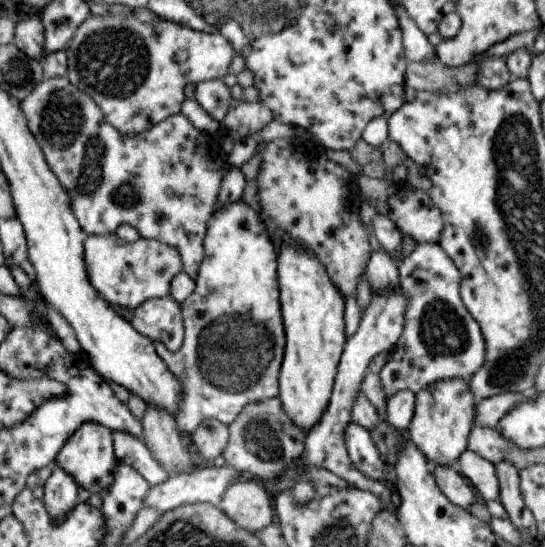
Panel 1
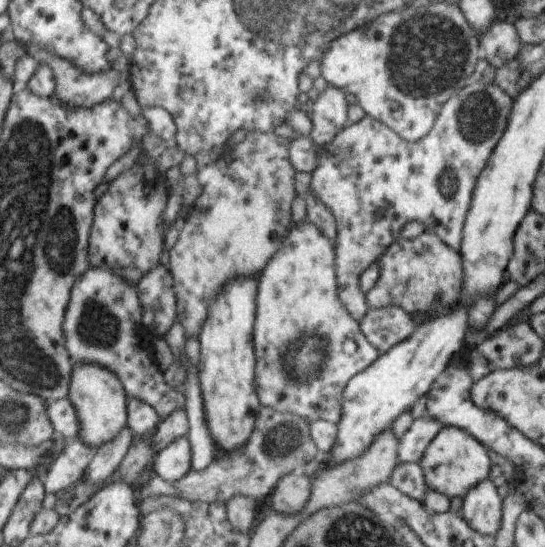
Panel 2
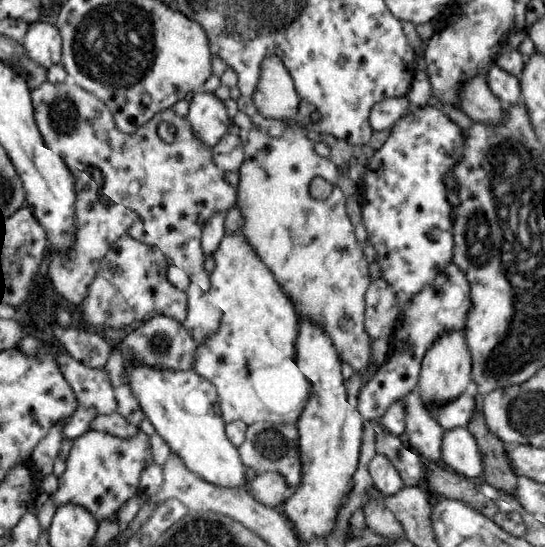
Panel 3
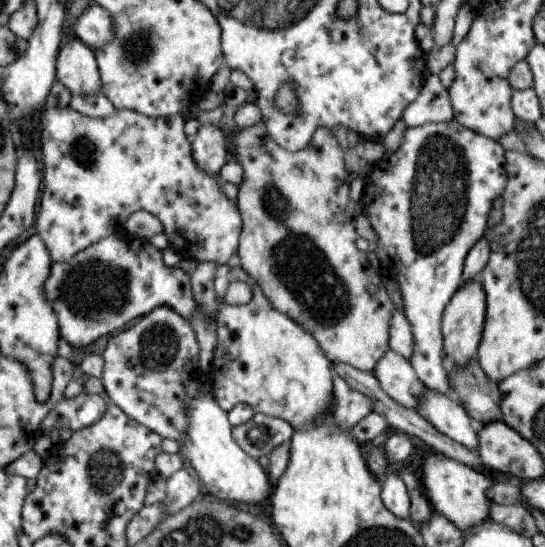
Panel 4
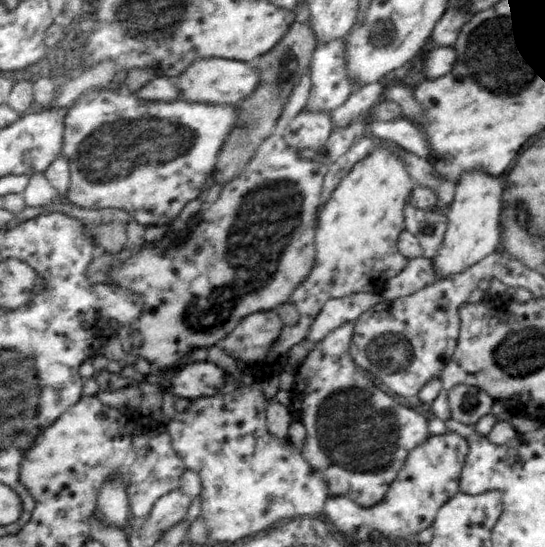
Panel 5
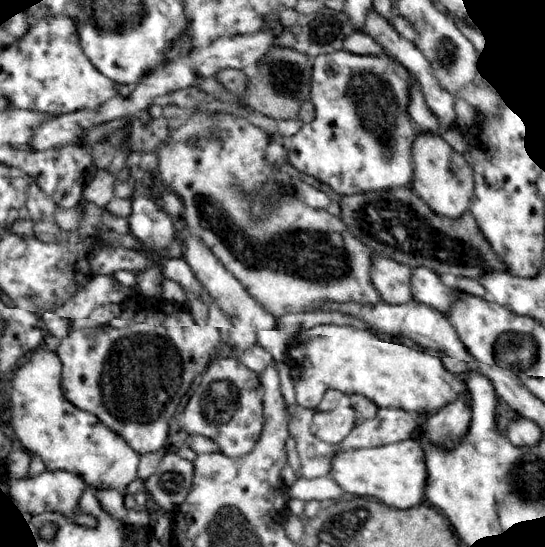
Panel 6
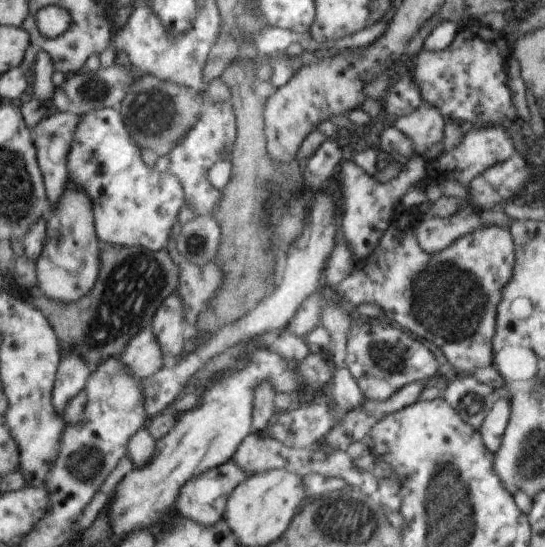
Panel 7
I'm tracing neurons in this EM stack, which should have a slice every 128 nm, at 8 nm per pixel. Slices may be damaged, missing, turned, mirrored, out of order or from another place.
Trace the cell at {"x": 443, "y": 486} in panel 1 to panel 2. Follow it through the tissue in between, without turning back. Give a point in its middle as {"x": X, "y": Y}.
{"x": 106, "y": 459}

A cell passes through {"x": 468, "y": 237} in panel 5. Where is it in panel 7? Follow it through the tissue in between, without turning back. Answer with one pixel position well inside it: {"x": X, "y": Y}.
{"x": 259, "y": 510}

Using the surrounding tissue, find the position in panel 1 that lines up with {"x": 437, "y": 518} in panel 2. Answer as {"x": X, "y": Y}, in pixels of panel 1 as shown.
{"x": 107, "y": 518}

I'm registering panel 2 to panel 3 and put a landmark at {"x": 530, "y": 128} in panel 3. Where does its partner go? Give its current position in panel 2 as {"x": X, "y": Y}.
{"x": 6, "y": 134}

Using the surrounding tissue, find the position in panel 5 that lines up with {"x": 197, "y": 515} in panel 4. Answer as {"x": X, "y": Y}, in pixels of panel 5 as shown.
{"x": 525, "y": 251}

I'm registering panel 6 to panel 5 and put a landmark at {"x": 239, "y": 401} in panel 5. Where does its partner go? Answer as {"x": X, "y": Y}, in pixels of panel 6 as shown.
{"x": 131, "y": 253}

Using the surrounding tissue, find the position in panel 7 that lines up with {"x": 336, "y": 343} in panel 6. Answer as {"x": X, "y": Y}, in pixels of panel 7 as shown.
{"x": 258, "y": 359}

